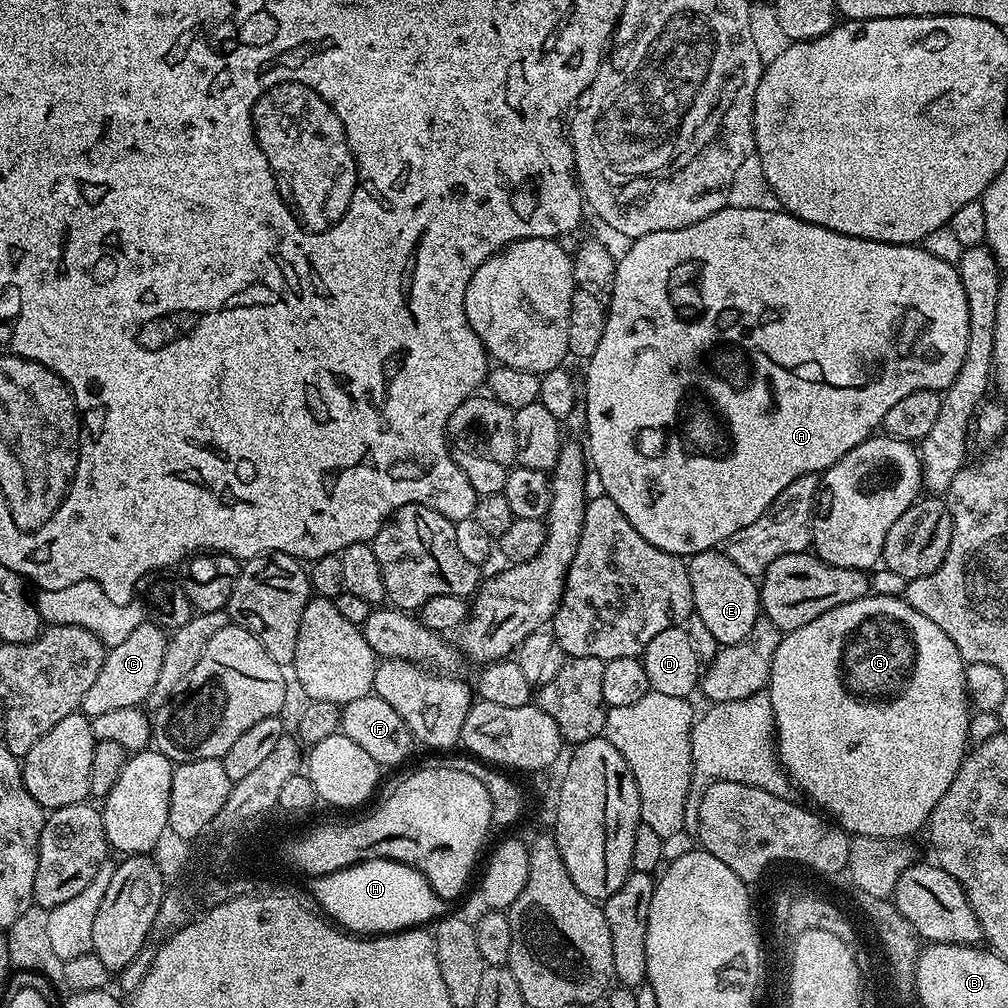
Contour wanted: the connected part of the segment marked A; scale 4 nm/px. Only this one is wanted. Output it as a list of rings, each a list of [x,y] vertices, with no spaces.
[[[726,207],[710,214],[710,218],[702,218],[702,222],[694,222],[685,228],[658,230],[654,234],[635,237],[625,256],[617,259],[614,282],[606,300],[606,326],[602,330],[602,342],[598,342],[598,350],[594,350],[594,354],[586,362],[588,373],[584,376],[584,382],[582,378],[582,401],[586,404],[586,418],[588,419],[586,452],[590,457],[591,471],[596,472],[601,478],[602,485],[605,487],[604,495],[612,499],[614,506],[618,506],[622,514],[626,514],[630,526],[634,526],[634,530],[638,530],[638,534],[642,534],[642,538],[646,538],[648,544],[658,546],[658,550],[666,550],[681,558],[691,558],[700,552],[711,552],[719,549],[724,541],[730,538],[730,534],[742,530],[742,526],[750,526],[750,522],[754,522],[754,518],[762,515],[775,502],[778,494],[782,494],[782,490],[790,486],[790,482],[794,482],[800,476],[823,473],[825,468],[837,464],[850,449],[873,435],[883,425],[886,410],[902,402],[906,394],[914,394],[918,390],[934,390],[943,393],[958,378],[958,370],[962,370],[962,358],[966,358],[968,335],[970,335],[970,310],[966,310],[966,290],[962,290],[957,265],[942,262],[942,258],[934,258],[934,254],[930,254],[922,246],[887,244],[838,234],[834,230],[826,230],[826,226],[814,226],[810,222],[800,220],[791,212],[780,208],[754,210]]]

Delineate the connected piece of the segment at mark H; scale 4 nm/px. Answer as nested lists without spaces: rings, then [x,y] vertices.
[[[366,860],[334,874],[317,876],[309,884],[320,910],[354,934],[391,934],[418,928],[443,917],[448,908],[447,901],[429,886],[421,872],[393,860]]]

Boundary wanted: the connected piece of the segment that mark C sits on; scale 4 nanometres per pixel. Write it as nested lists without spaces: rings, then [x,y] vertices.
[[[155,622],[137,623],[134,630],[118,646],[107,649],[102,670],[98,670],[98,678],[90,690],[86,690],[86,698],[82,698],[80,711],[91,718],[98,714],[107,714],[109,710],[126,710],[143,705],[148,699],[150,690],[154,690],[154,682],[158,682],[158,674],[162,670],[162,658],[166,658],[168,636],[165,629]]]

